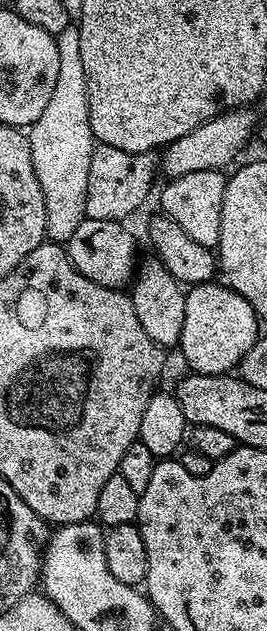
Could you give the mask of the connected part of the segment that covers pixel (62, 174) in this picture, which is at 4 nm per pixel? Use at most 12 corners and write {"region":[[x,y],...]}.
{"region":[[77,24],[57,33],[56,87],[29,126],[46,236],[86,217],[96,142]]}

